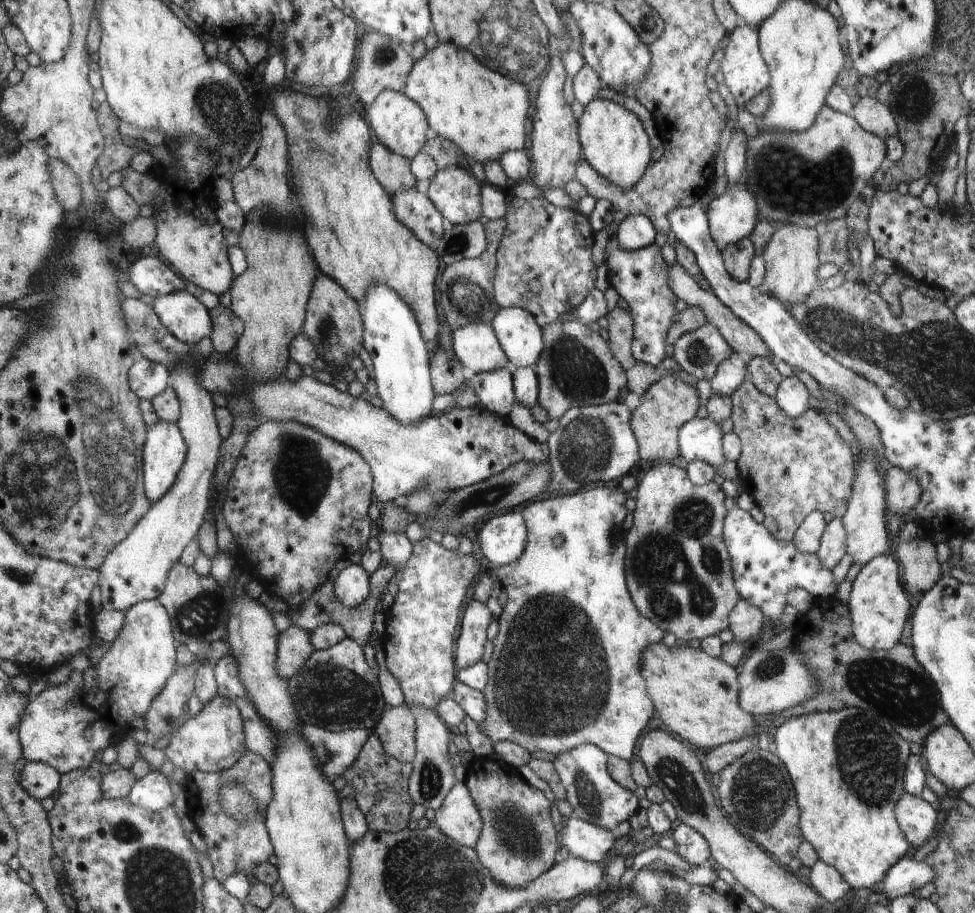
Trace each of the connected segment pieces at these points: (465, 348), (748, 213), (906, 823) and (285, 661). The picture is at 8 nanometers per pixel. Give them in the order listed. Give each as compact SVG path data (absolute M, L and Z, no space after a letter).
M471 322L455 330L451 341L458 360L476 373L512 369L508 354L504 354L504 348L489 324Z
M745 186L727 187L724 194L709 202L707 213L711 235L721 249L750 238L760 219L756 199Z
M904 794L900 810L895 810L896 822L913 848L919 849L936 830L936 810L921 796Z
M290 624L279 636L279 653L276 654L278 674L288 679L294 676L315 649L312 646L311 632Z

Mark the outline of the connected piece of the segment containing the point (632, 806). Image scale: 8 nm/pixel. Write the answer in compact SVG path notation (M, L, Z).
M584 744L569 752L556 755L553 761L559 778L566 788L566 798L572 807L572 814L582 821L588 821L594 827L614 832L620 820L628 820L638 812L638 798L635 792L627 790L607 770L608 754L594 744Z

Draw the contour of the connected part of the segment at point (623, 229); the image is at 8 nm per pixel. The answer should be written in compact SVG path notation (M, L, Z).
M636 214L624 218L615 236L622 250L640 250L654 243L655 228L648 216Z

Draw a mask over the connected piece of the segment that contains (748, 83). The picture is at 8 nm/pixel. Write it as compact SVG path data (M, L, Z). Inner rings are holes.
M739 22L732 34L729 34L723 51L722 62L717 68L718 76L728 86L736 104L744 106L771 84L771 72L763 59L758 29Z

